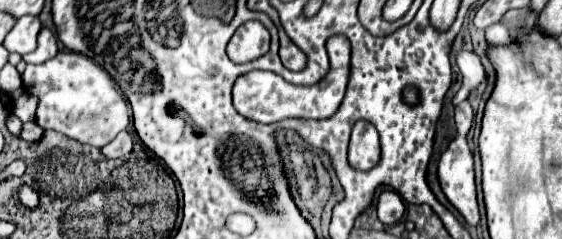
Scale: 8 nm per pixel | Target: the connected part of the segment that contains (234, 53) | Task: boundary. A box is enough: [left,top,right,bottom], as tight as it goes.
[227,22,269,62]

